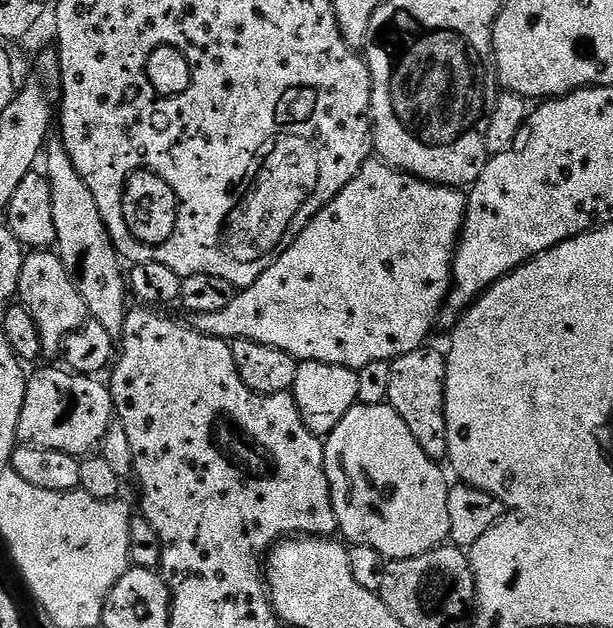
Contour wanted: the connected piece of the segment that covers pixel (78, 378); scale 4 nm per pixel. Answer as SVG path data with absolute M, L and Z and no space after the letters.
M61 368L38 369L27 376L24 407L20 407L18 439L23 445L64 451L64 455L82 459L101 446L108 427L116 420L114 400L105 380Z

